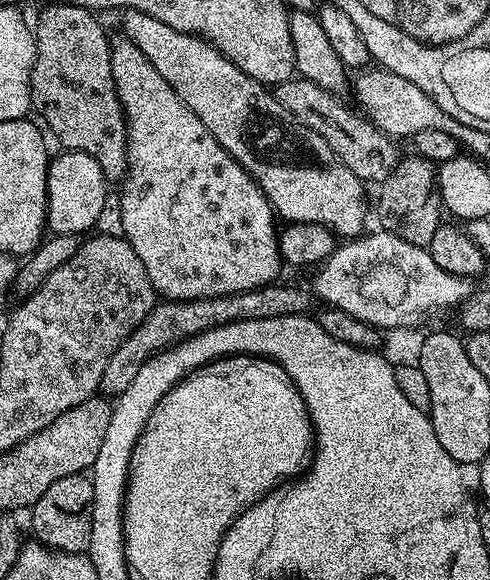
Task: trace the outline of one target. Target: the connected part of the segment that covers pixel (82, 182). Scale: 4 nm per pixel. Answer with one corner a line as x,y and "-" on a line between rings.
64,150
59,154
63,155
54,156
47,164
47,227
56,235
82,236
103,215
109,181
89,153

